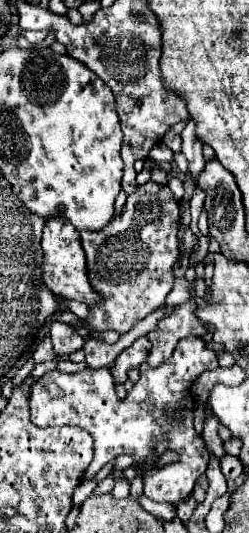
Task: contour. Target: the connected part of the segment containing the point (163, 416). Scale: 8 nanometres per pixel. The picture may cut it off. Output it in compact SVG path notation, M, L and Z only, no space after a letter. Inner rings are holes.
M190 337L182 339L178 347L174 349L172 357L164 361L158 367L150 367L148 363L142 363L140 367L140 379L134 383L132 391L128 391L126 399L120 401L116 397L114 381L110 375L110 369L84 369L80 373L62 373L62 371L50 371L44 377L40 377L30 393L30 413L32 413L32 423L38 427L52 427L52 425L76 425L86 429L94 437L94 459L90 467L86 467L84 479L92 479L106 463L114 461L118 455L130 455L134 459L134 467L140 469L142 481L144 481L144 495L152 501L168 501L168 503L178 503L186 497L192 495L196 479L206 471L210 455L204 447L202 437L196 433L192 419L194 419L194 397L192 397L192 383L210 369L218 369L218 357L216 353L206 347L202 337ZM166 451L174 451L178 455L178 461L166 463L158 467L160 457Z

